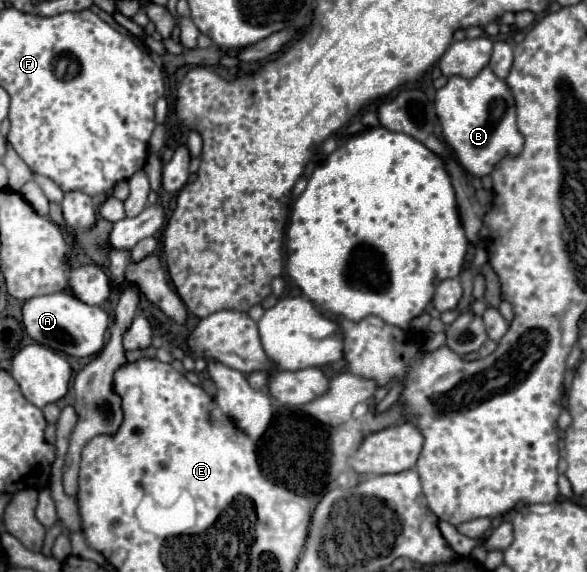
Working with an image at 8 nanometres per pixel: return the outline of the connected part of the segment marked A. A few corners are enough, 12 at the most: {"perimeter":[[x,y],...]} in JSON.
{"perimeter":[[67,293],[23,303],[31,339],[89,357],[109,315]]}

